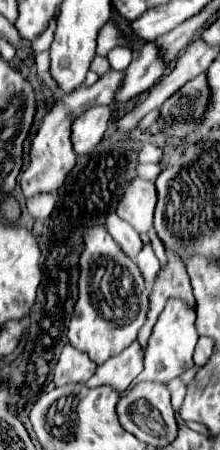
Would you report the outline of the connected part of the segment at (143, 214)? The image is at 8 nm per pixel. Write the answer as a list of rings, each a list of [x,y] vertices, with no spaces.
[[[132,180],[120,200],[116,214],[124,218],[138,234],[146,234],[152,224],[152,214],[156,206],[156,188],[148,180]]]

